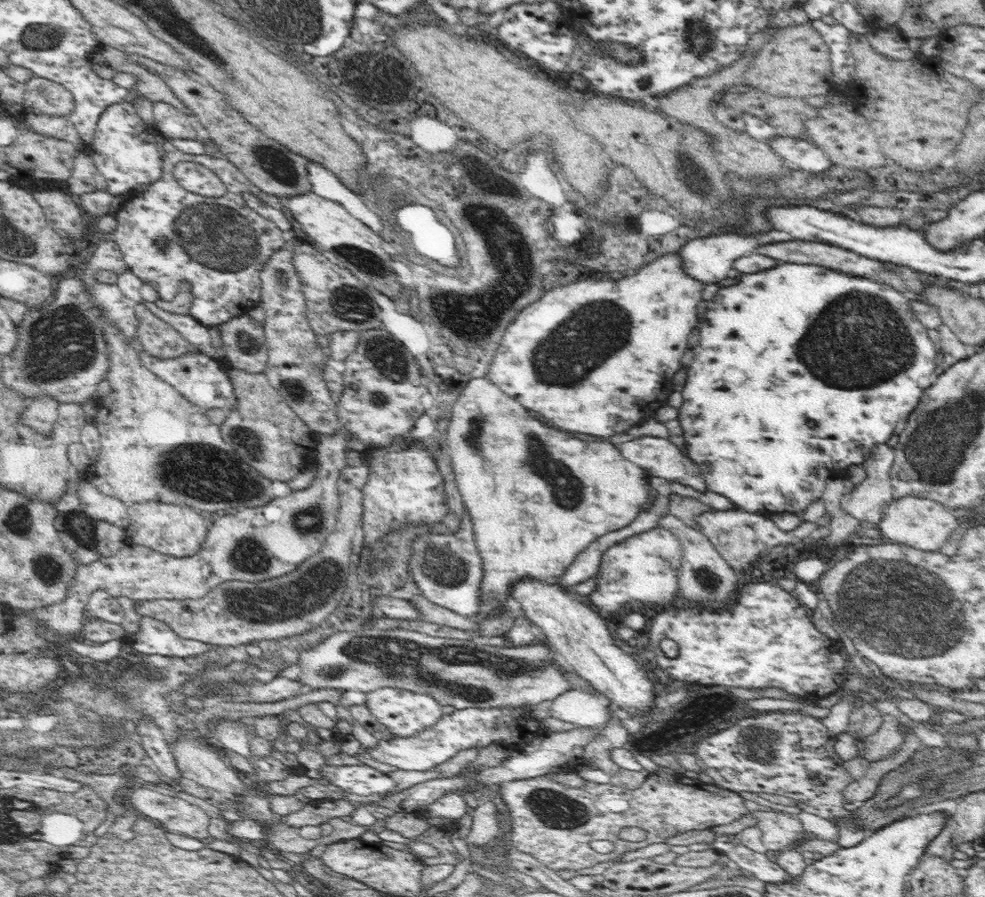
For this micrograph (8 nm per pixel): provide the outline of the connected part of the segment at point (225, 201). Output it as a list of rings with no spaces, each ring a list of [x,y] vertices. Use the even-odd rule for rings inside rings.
[[[165,139],[163,143],[164,147],[164,157],[163,162],[165,165],[165,169],[167,170],[166,173],[152,184],[147,185],[147,189],[143,192],[136,194],[135,196],[130,196],[128,200],[126,200],[117,212],[114,214],[117,226],[114,232],[108,232],[108,234],[104,234],[104,232],[100,232],[97,228],[92,230],[92,237],[93,240],[111,240],[118,244],[120,252],[122,252],[123,257],[122,260],[126,263],[126,266],[129,270],[131,270],[140,280],[143,282],[149,282],[156,287],[157,293],[159,294],[159,298],[168,302],[171,301],[176,294],[178,294],[178,288],[180,288],[180,284],[184,284],[184,282],[190,283],[191,293],[193,296],[192,305],[191,305],[191,315],[195,317],[196,321],[206,325],[207,327],[218,326],[222,325],[224,322],[230,321],[232,318],[240,315],[241,313],[246,313],[250,309],[254,309],[258,306],[259,302],[261,301],[261,280],[259,277],[260,269],[263,267],[263,264],[272,256],[272,253],[275,250],[278,250],[284,246],[284,239],[282,239],[283,231],[276,226],[271,220],[260,216],[255,210],[250,209],[245,200],[243,199],[242,192],[244,190],[250,189],[250,193],[254,193],[254,195],[258,195],[262,201],[266,201],[266,203],[275,203],[269,202],[268,197],[265,197],[258,187],[251,187],[250,182],[246,179],[246,176],[239,171],[235,165],[233,165],[228,158],[214,158],[210,157],[209,155],[194,155],[194,154],[186,154],[180,150],[178,150],[170,141],[169,139]],[[178,162],[197,162],[198,164],[202,164],[206,166],[206,168],[214,171],[218,177],[221,178],[224,185],[226,185],[227,191],[224,196],[219,197],[205,197],[196,193],[192,193],[186,191],[176,179],[174,179],[173,173],[170,171],[174,165],[178,164]],[[160,240],[167,240],[167,250],[162,251],[161,248],[158,248],[156,242],[160,242]]]

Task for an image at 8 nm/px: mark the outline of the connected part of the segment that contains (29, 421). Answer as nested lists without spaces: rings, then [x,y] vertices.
[[[38,396],[29,400],[28,407],[21,413],[21,424],[47,439],[52,438],[54,424],[58,418],[59,402],[52,396]]]

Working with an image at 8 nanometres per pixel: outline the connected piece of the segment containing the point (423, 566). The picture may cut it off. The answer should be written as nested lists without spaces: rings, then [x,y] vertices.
[[[468,509],[455,519],[454,534],[434,535],[421,533],[411,546],[409,578],[420,588],[430,602],[452,612],[475,618],[481,614],[479,586],[483,579],[482,559],[475,547],[473,524]]]

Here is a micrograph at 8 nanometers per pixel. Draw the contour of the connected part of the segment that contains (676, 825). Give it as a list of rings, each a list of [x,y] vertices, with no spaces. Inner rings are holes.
[[[664,771],[650,772],[641,786],[634,790],[613,783],[597,784],[591,781],[581,788],[572,788],[552,779],[546,775],[536,778],[512,780],[500,785],[499,792],[503,802],[506,802],[510,811],[510,824],[512,835],[511,846],[517,850],[532,855],[544,866],[552,870],[582,870],[600,862],[613,860],[622,856],[626,851],[644,848],[647,844],[664,842],[669,836],[676,836],[686,831],[711,829],[714,826],[730,824],[742,818],[748,809],[744,805],[745,795],[726,790],[708,780],[698,776],[685,774],[670,775]],[[624,827],[638,827],[647,832],[647,839],[631,842],[620,839],[618,834]],[[592,840],[610,840],[614,845],[613,851],[603,854],[590,847]]]

